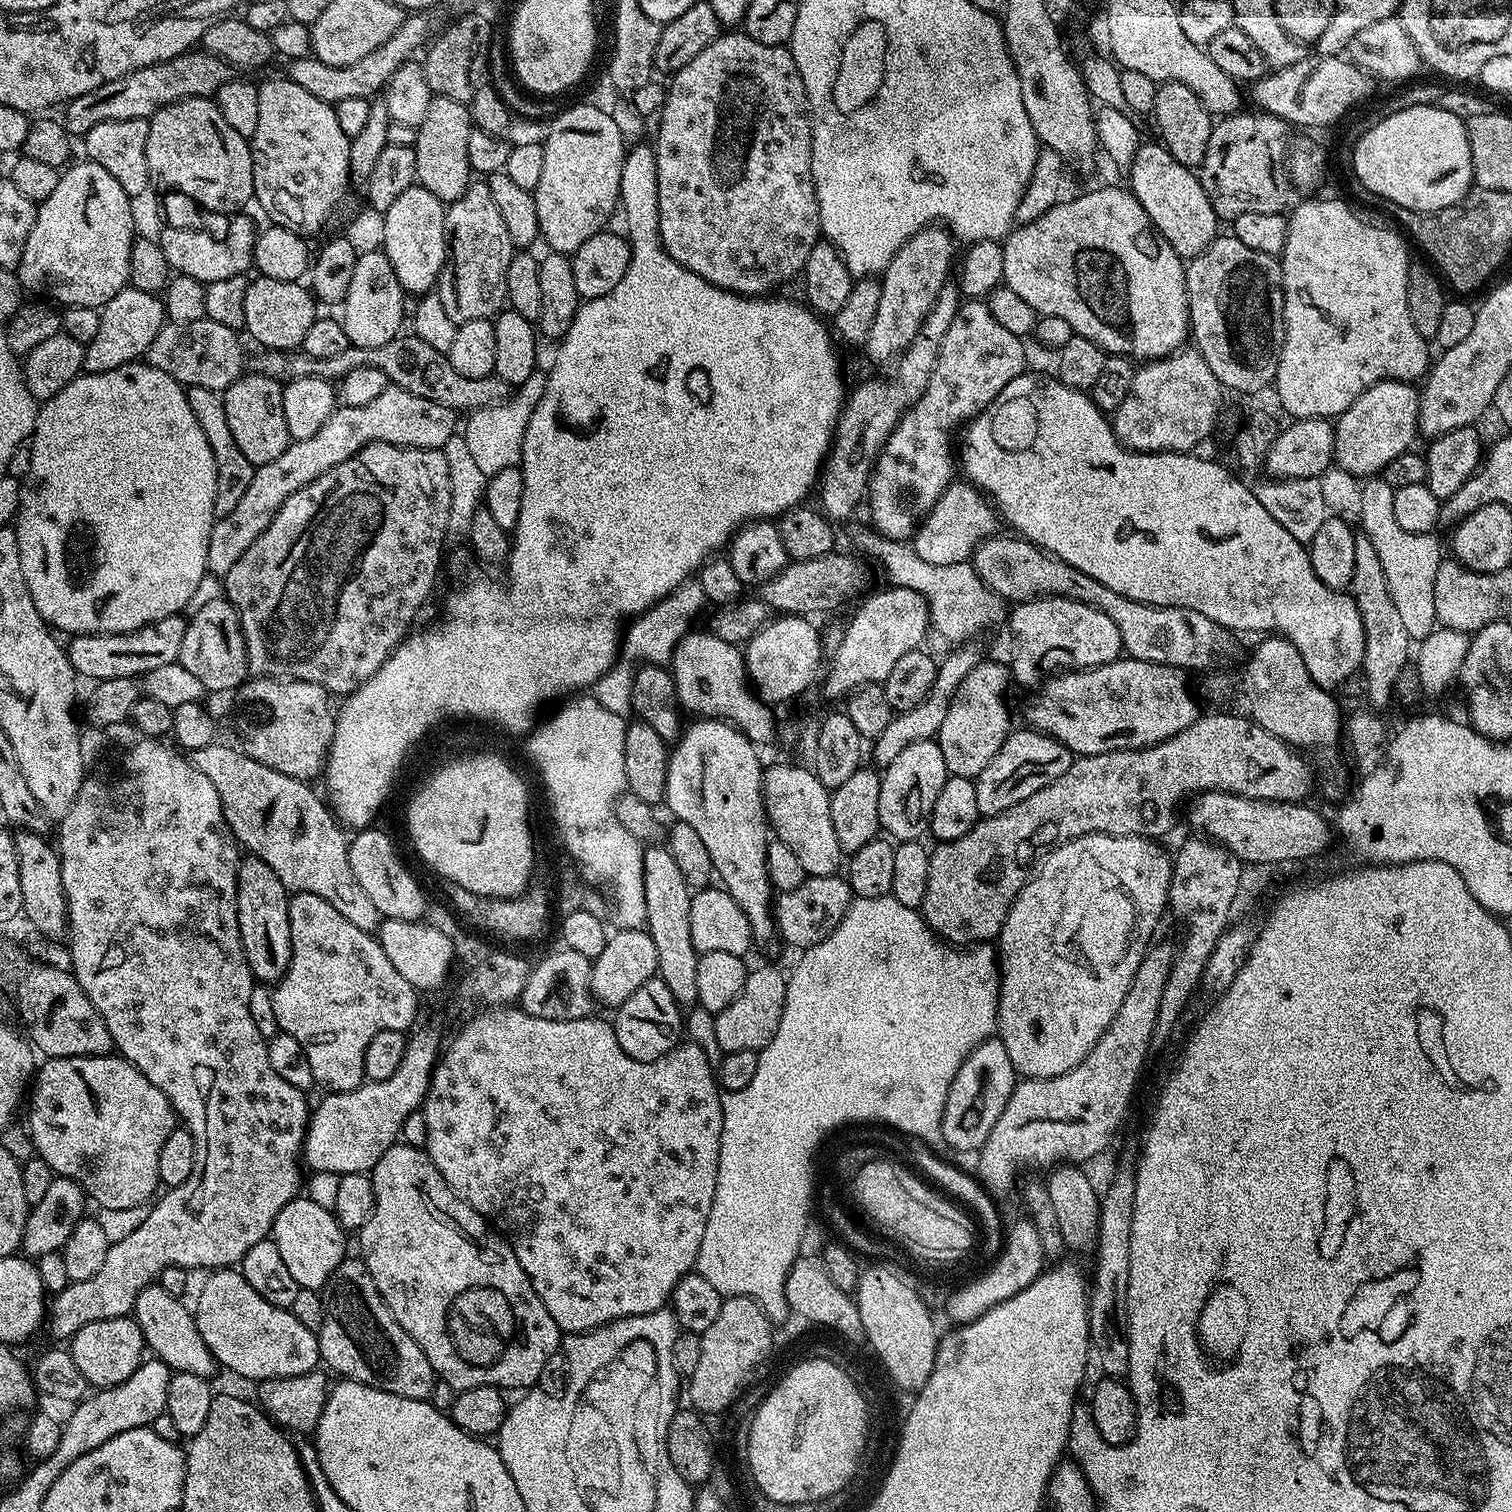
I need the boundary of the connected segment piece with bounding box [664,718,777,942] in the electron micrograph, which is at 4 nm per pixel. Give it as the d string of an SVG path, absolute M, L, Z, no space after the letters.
M696 718L693 724L681 731L668 758L668 777L664 800L676 820L694 826L694 831L702 838L710 858L714 862L714 873L724 891L742 906L750 922L753 941L768 940L777 935L774 919L774 889L768 876L768 846L770 825L764 811L764 768L760 764L757 745L748 737L715 718Z

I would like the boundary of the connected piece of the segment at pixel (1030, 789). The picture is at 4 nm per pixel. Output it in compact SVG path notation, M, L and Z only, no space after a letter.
M1024 726L1021 732L1009 731L998 754L990 758L990 766L986 766L986 770L975 777L981 817L997 816L999 812L1005 812L1010 806L1030 798L1030 794L1042 790L1042 786L1066 774L1073 759L1074 753L1067 746L1053 736L1047 736L1045 732L1037 732L1028 726Z

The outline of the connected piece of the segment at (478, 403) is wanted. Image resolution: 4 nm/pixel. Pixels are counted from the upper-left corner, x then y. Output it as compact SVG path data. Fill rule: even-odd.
M401 334L377 348L349 347L342 354L331 358L310 358L303 350L289 350L277 352L264 350L256 360L255 371L272 380L287 382L306 378L307 376L320 376L323 380L339 382L344 379L350 370L358 370L358 366L374 366L386 374L389 385L410 390L410 394L418 394L418 398L426 398L430 402L438 402L442 406L452 409L457 414L471 414L480 408L491 404L507 401L510 396L510 386L500 376L495 374L482 378L466 378L466 374L458 374L454 366L448 361L445 353L434 350L422 338L414 334Z

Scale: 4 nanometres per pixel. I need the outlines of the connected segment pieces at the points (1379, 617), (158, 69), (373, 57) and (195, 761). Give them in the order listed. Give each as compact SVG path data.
M1364 534L1357 535L1354 542L1354 574L1350 585L1350 595L1358 606L1358 614L1362 618L1364 631L1364 692L1373 709L1383 709L1387 700L1393 699L1392 687L1398 678L1398 670L1410 660L1410 639L1403 626L1397 607L1387 590L1386 575L1383 573L1379 554Z
M189 50L173 60L163 60L160 64L151 64L145 68L135 68L132 72L127 72L122 78L114 78L78 98L67 101L63 109L62 123L73 137L82 138L91 128L98 126L98 122L107 120L143 120L151 118L160 108L165 108L168 104L173 104L179 100L188 100L191 96L203 96L205 98L215 97L224 83L230 78L230 66L219 56L211 56L209 52L203 50Z
M416 10L405 15L404 25L394 30L394 34L390 34L390 38L386 38L386 42L378 46L378 50L370 50L370 54L358 58L358 62L350 62L350 66L326 66L326 62L316 59L313 55L291 61L287 65L287 79L302 86L302 90L310 90L314 98L322 98L322 102L333 106L338 102L343 102L345 98L368 100L375 92L376 95L383 93L388 87L389 78L402 65L409 63L415 57L412 55L416 51L419 53L433 39L437 28L436 20L432 15L433 13L428 10Z
M213 742L204 748L191 749L190 759L195 768L202 770L202 774L206 774L210 782L214 782L214 790L218 790L224 817L236 838L236 843L247 849L251 855L264 860L266 866L270 866L270 870L278 874L282 886L289 893L318 894L318 898L330 902L330 906L334 906L334 910L338 910L342 918L354 922L358 930L375 933L382 919L380 911L378 906L374 906L373 900L366 895L366 890L358 886L358 878L354 878L354 870L350 870L348 853L350 840L347 835L344 837L345 829L338 823L331 807L321 797L321 801L316 797L311 783L290 778L258 762L239 747L227 748L220 743Z

